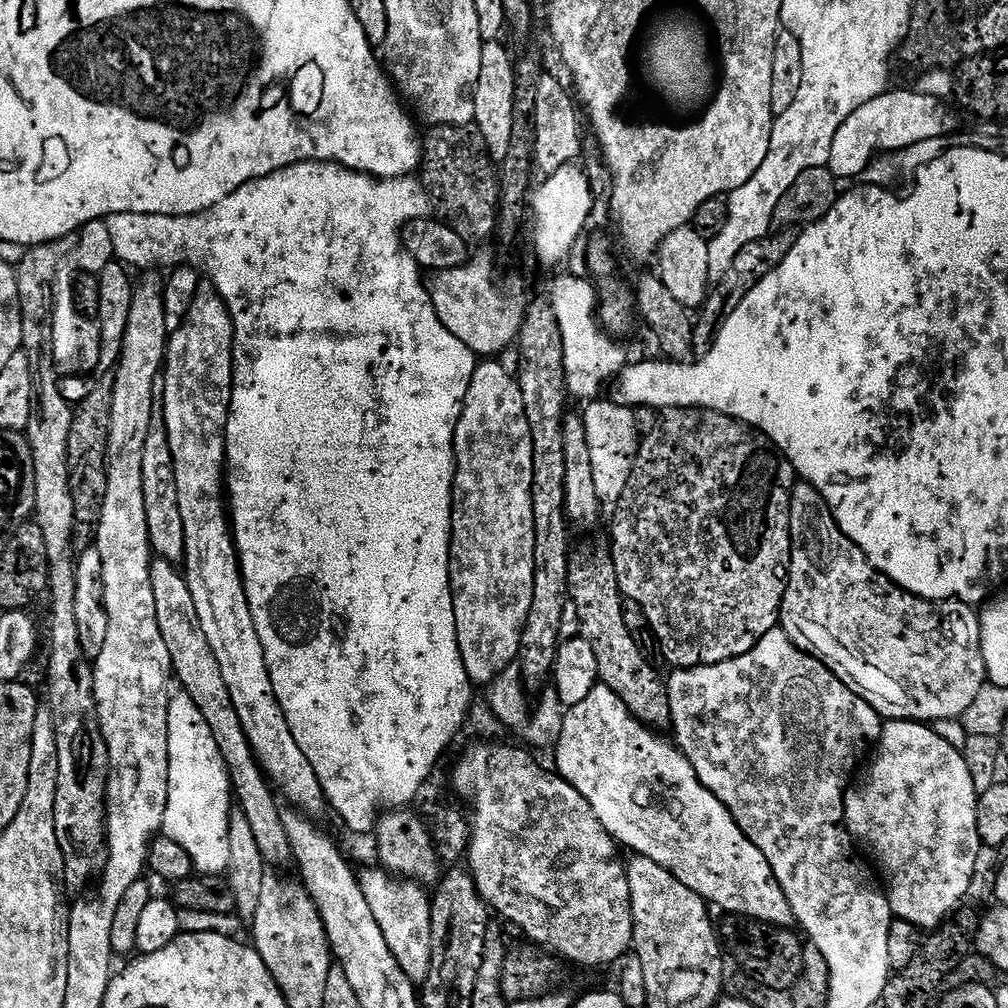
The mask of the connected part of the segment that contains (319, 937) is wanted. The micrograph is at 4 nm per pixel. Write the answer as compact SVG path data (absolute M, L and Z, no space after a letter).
M265 874L262 898L250 924L251 943L262 962L266 962L266 970L270 970L280 993L286 998L286 1006L290 1007L292 1000L322 1000L326 994L326 974L330 974L334 957L328 947L320 912L304 884Z

